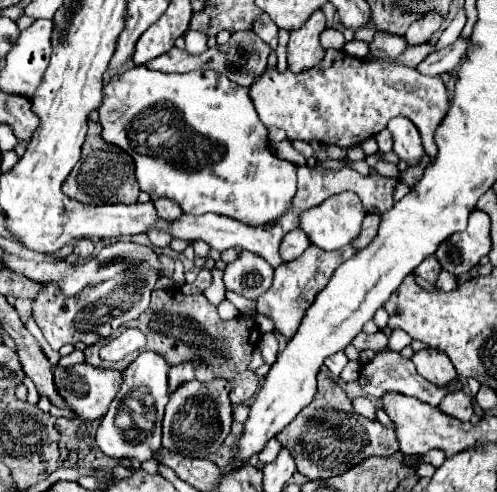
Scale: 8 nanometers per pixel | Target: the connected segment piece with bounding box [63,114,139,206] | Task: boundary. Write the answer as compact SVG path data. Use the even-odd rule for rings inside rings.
M93 114L89 116L89 126L87 126L87 140L81 150L81 160L75 164L71 170L69 178L63 184L63 192L69 198L75 198L77 202L85 202L91 206L101 206L101 204L113 204L113 202L123 202L123 204L133 204L137 202L139 196L139 184L135 178L135 166L129 154L119 150L113 144L107 144L101 138L101 126L97 120L93 120Z

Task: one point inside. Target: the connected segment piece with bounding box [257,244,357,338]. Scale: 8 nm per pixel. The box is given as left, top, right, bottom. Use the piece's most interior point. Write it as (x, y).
(294, 288)

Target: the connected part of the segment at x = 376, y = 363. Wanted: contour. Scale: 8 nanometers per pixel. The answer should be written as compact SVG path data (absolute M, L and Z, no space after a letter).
M379 352L379 354L375 354L375 358L361 368L361 374L359 374L357 382L367 396L381 398L385 392L399 392L403 396L415 396L417 400L421 400L425 404L431 404L431 406L437 406L443 400L445 394L461 390L461 386L457 386L457 384L451 384L447 388L437 388L435 384L427 382L423 376L417 374L415 364L407 358L403 358L399 352Z

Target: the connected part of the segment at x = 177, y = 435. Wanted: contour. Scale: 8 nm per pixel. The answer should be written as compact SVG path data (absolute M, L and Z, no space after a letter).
M191 380L179 386L165 408L165 428L163 428L163 446L179 452L187 458L207 458L217 452L223 440L231 430L231 400L229 400L231 384L227 380L199 382Z

